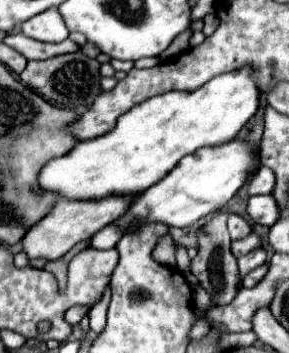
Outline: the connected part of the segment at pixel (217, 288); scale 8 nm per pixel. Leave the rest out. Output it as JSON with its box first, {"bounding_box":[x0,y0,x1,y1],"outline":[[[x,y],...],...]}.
{"bounding_box":[190,214,242,306],"outline":[[[218,214],[198,232],[198,256],[190,264],[192,274],[198,278],[200,286],[212,296],[214,306],[224,306],[234,300],[242,288],[242,278],[238,276],[236,258],[230,252],[230,236],[226,230],[226,214]]]}

